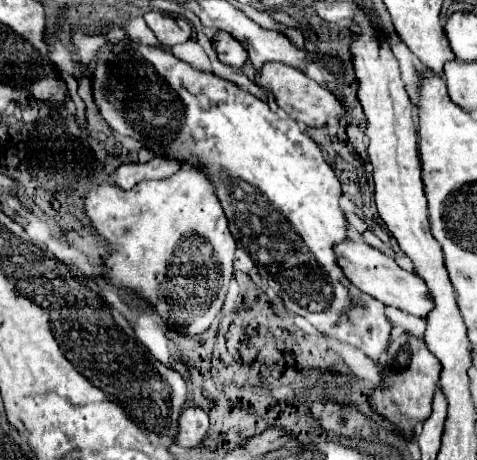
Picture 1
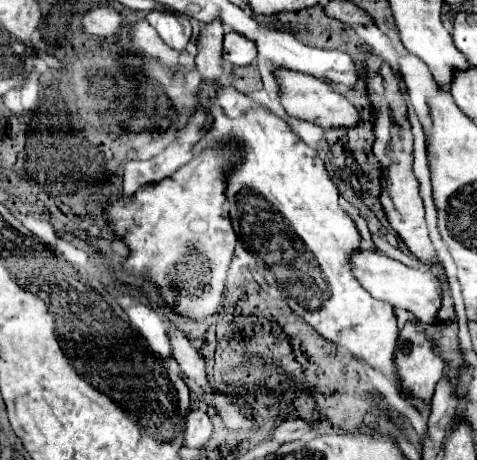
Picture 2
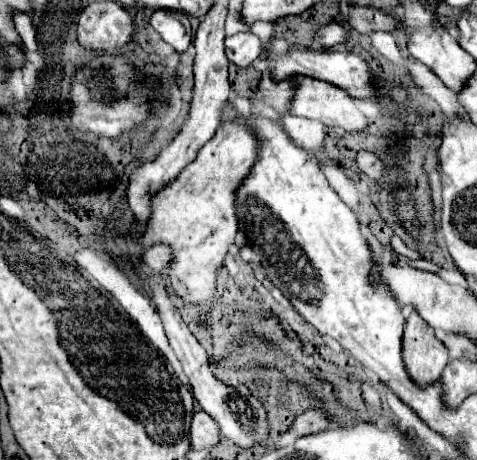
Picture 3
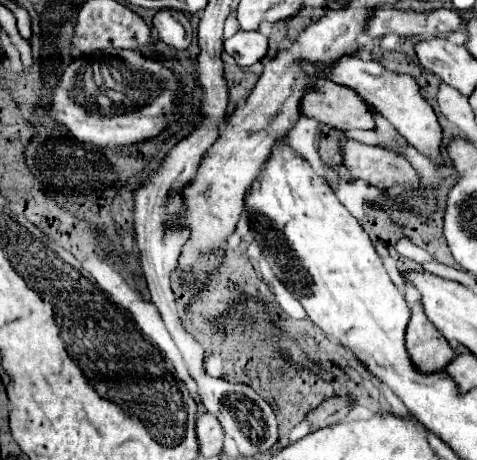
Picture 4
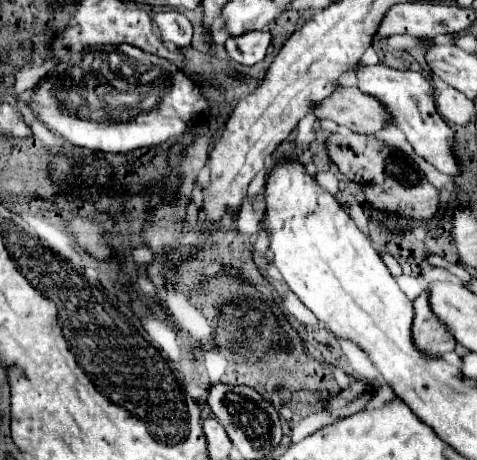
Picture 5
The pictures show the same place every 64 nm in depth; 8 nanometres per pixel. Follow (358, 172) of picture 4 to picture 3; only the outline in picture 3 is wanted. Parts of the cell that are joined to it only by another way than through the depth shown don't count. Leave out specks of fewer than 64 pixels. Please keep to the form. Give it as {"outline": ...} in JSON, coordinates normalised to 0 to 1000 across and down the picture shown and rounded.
{"outline":[[[751,330],[751,361],[763,370],[776,387],[797,387],[801,383],[801,352],[788,343],[784,330]]]}

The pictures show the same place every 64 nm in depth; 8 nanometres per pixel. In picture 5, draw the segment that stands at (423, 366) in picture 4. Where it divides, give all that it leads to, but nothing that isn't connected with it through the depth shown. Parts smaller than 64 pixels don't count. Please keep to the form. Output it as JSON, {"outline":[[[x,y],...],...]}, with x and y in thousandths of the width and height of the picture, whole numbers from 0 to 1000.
{"outline":[[[885,635],[868,652],[864,739],[868,739],[872,757],[901,778],[927,778],[931,770],[948,765],[956,752],[943,722],[935,722],[935,713],[927,713],[927,704],[906,687],[906,678],[897,670],[893,635]]]}

